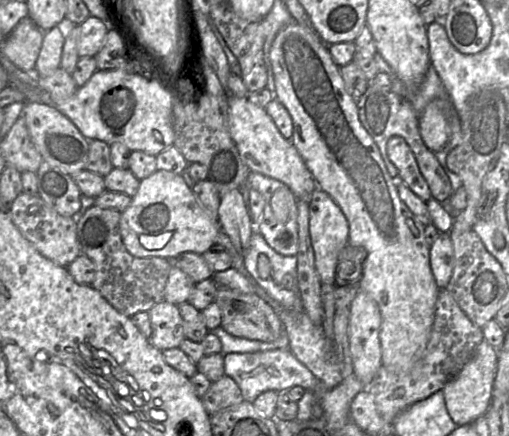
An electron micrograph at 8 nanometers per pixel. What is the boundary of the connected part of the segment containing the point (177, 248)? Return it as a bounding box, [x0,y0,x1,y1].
[120,170,220,259]

